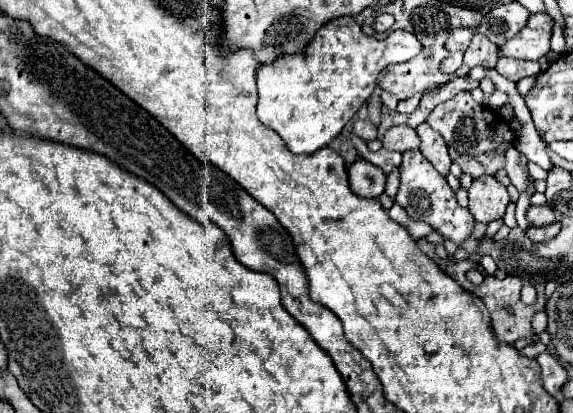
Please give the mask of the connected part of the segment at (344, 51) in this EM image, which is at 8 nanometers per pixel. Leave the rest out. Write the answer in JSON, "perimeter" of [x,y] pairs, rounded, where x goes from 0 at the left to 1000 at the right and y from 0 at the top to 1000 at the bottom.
{"perimeter":[[[616,41],[581,46],[571,65],[560,65],[539,114],[515,133],[494,133],[480,143],[480,153],[459,157],[449,172],[449,215],[452,215],[452,249],[449,278],[452,288],[469,303],[476,317],[490,327],[497,356],[515,375],[546,375],[553,361],[571,356],[606,303],[606,293],[627,269],[627,259],[647,235],[658,211],[658,182],[679,153],[710,148],[735,128],[735,104],[724,85],[710,75],[693,75],[693,90],[675,90],[668,99],[630,80],[630,65],[620,56]]]}

